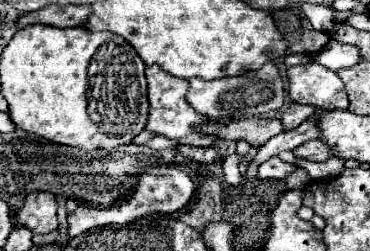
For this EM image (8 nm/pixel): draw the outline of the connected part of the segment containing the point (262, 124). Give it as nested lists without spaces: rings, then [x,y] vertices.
[[[274,118],[236,120],[236,122],[228,122],[222,128],[208,126],[208,132],[218,134],[220,138],[230,138],[230,140],[244,138],[248,144],[254,144],[254,146],[262,146],[264,142],[268,142],[270,138],[274,138],[276,134],[280,134],[282,130],[284,130],[282,122],[274,120]]]

